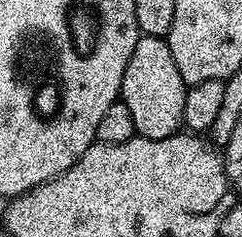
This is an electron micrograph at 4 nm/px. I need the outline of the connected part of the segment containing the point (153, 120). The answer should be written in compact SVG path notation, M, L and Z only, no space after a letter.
M139 35L136 50L132 50L132 58L128 58L128 70L124 70L120 93L121 103L126 104L132 114L135 133L149 140L175 135L183 127L187 87L180 78L180 70L176 70L176 61L165 39Z

